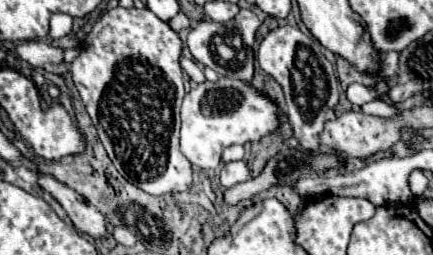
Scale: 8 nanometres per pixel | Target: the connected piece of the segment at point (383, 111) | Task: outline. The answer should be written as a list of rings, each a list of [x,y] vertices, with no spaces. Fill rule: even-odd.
[[[371,100],[371,102],[367,102],[367,104],[361,106],[361,112],[363,114],[391,118],[391,114],[397,114],[397,108],[391,106],[391,102],[385,102],[385,100]]]

